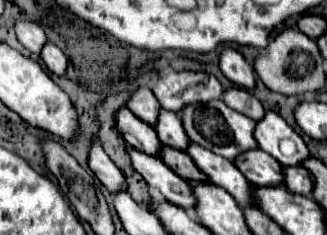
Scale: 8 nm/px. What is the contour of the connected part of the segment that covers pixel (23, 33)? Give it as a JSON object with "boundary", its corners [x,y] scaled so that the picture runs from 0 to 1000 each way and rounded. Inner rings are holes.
{"boundary":[[[55,85],[55,94],[49,94],[49,145],[55,145],[61,187],[67,187],[80,213],[92,213],[104,238],[122,238],[135,187],[147,179],[135,128],[128,128],[116,102],[104,102],[104,94]]]}

